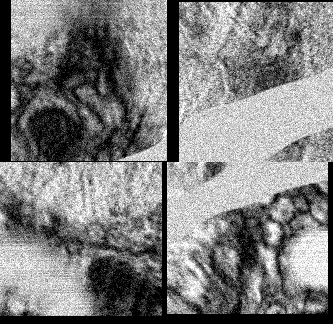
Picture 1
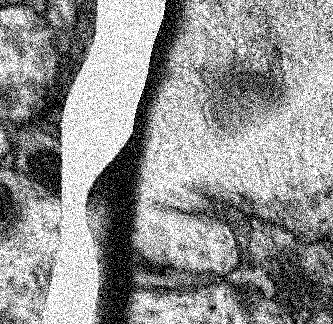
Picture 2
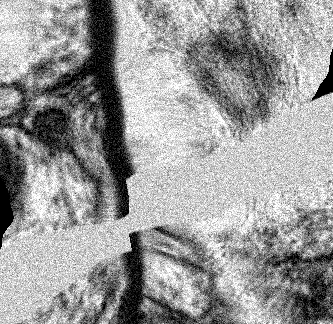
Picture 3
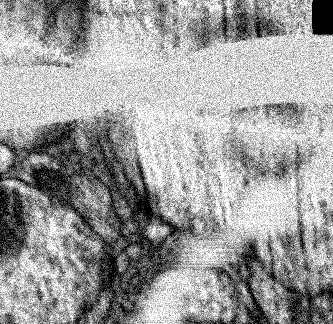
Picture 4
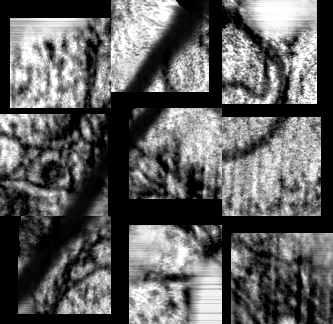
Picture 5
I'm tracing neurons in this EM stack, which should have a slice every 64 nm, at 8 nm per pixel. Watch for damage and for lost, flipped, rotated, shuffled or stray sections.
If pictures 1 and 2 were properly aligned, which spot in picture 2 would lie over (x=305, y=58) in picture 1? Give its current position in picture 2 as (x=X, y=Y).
(x=289, y=76)

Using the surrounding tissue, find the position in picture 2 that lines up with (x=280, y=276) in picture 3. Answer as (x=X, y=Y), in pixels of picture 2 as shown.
(x=312, y=261)

